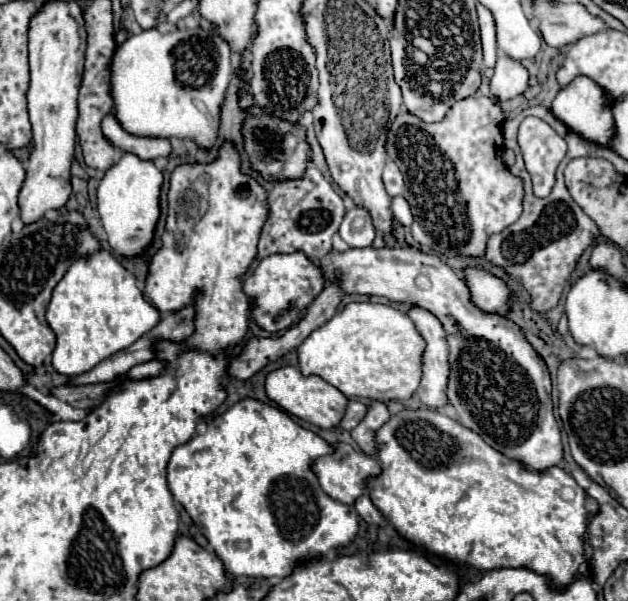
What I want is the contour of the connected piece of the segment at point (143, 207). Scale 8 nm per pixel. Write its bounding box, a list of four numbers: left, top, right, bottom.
[98,154,162,256]

